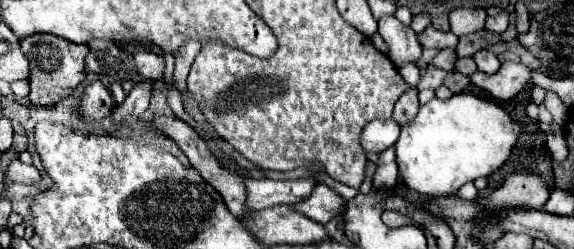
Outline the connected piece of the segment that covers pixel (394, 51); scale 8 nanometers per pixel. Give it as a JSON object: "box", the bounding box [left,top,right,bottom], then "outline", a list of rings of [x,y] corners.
{"box":[379,16,421,64],"outline":[[[385,16],[379,20],[379,34],[389,48],[387,56],[395,64],[409,64],[421,58],[421,44],[417,42],[415,32],[411,30],[411,26],[403,26],[395,16]]]}

